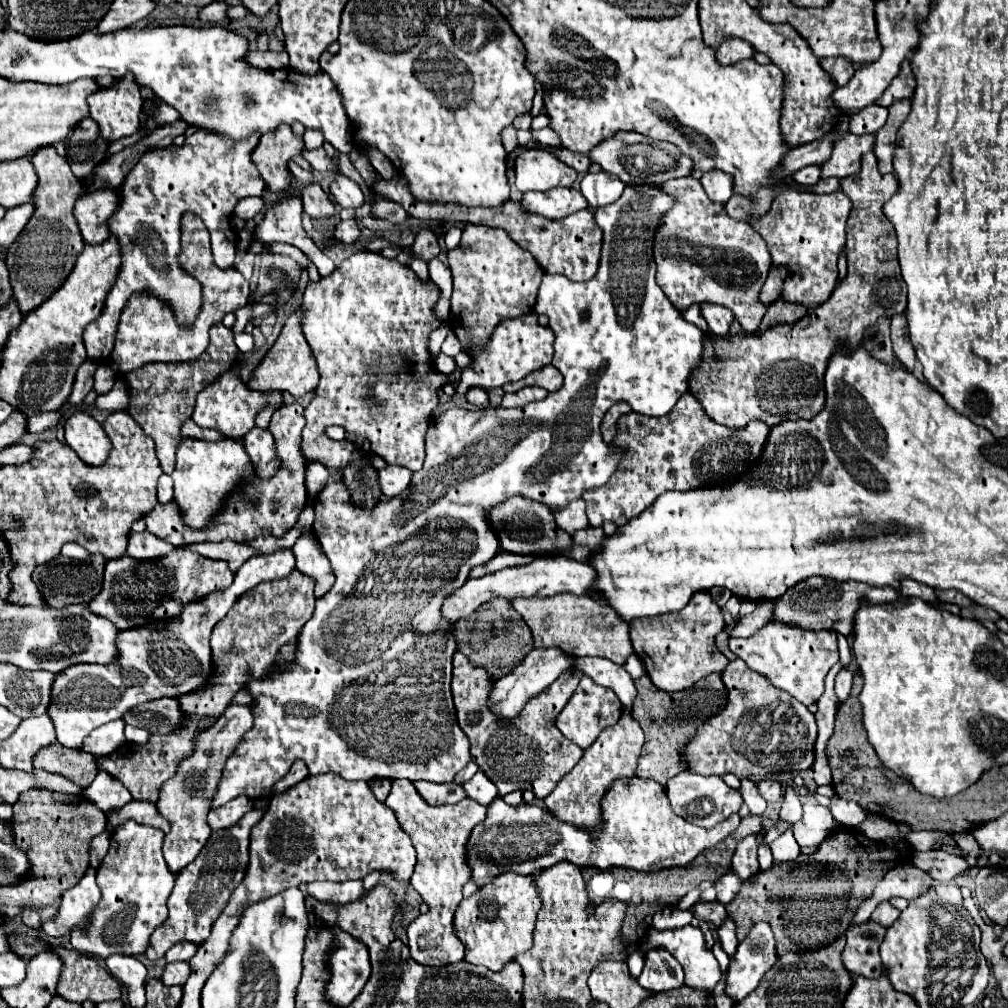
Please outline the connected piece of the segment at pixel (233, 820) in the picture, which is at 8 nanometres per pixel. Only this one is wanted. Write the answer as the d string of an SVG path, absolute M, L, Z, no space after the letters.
M240 795L232 801L228 801L224 807L220 809L212 809L208 813L208 825L212 827L212 831L218 831L218 829L228 829L232 825L236 825L240 821L240 817L244 813L250 811L250 799Z

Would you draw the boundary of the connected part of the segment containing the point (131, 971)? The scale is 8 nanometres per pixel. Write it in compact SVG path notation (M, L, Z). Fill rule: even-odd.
M112 955L106 959L108 971L128 987L130 1007L144 1007L146 995L144 995L144 979L146 979L146 967L130 955Z

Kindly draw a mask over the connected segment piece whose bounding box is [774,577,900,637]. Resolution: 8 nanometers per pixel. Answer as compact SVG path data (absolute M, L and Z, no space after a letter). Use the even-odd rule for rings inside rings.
M812 577L800 581L788 589L780 599L776 599L774 619L784 619L784 623L796 623L804 629L834 629L840 635L848 637L854 633L854 615L860 609L860 601L866 603L894 603L900 599L900 593L894 587L868 587L866 583L856 581L836 581L826 577Z

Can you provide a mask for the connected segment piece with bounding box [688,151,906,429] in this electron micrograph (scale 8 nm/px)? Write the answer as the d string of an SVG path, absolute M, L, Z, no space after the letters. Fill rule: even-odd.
M872 151L862 155L862 169L858 175L850 175L840 179L840 189L848 195L852 201L852 215L848 219L846 227L846 259L848 259L848 275L844 281L838 283L834 293L828 301L814 307L806 317L792 325L776 325L760 335L740 331L740 323L734 321L728 339L718 337L714 333L706 333L704 337L704 351L702 361L696 369L692 369L692 375L688 377L688 391L700 401L706 415L714 419L720 425L742 429L750 421L760 419L768 425L780 425L784 421L796 421L796 419L812 419L824 409L826 403L826 391L824 391L824 373L828 367L830 357L838 349L854 351L856 345L862 341L862 333L866 327L874 325L880 315L896 315L906 311L906 287L900 275L898 257L896 257L896 233L892 223L882 213L884 201L896 193L896 177L892 173L880 175L876 167L876 157Z

